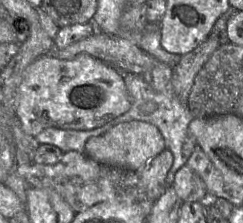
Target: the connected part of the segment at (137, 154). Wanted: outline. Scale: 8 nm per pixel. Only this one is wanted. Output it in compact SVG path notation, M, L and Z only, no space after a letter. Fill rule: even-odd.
M135 120L117 124L100 136L89 138L84 153L104 165L138 170L164 149L165 142L159 129L153 124Z

